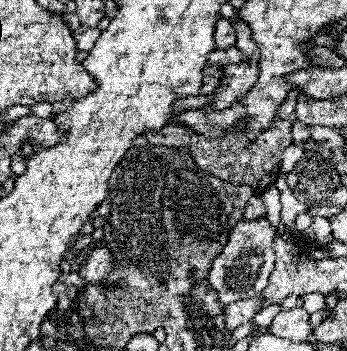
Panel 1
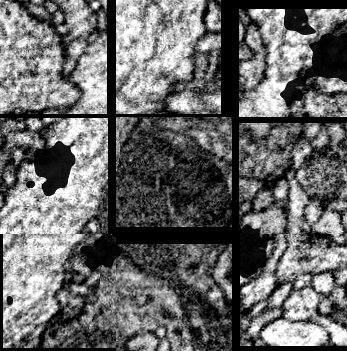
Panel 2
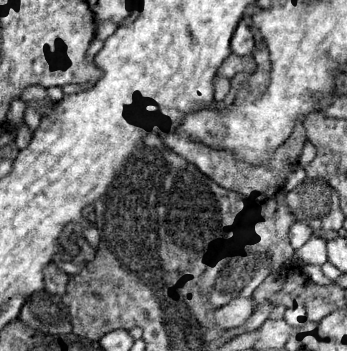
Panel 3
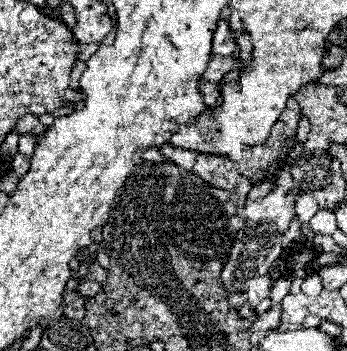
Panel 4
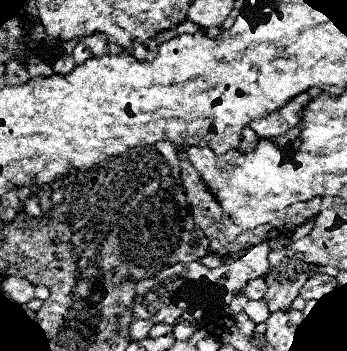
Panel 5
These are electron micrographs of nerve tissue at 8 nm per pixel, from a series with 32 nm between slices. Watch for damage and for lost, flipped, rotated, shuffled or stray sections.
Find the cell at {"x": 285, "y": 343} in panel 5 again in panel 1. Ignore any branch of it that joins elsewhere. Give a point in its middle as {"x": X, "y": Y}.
{"x": 346, "y": 229}

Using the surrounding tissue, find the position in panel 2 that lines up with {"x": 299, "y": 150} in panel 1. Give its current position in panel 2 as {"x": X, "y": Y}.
{"x": 307, "y": 143}

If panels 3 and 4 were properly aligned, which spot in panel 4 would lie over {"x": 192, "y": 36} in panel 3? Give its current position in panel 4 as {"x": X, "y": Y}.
{"x": 174, "y": 45}

